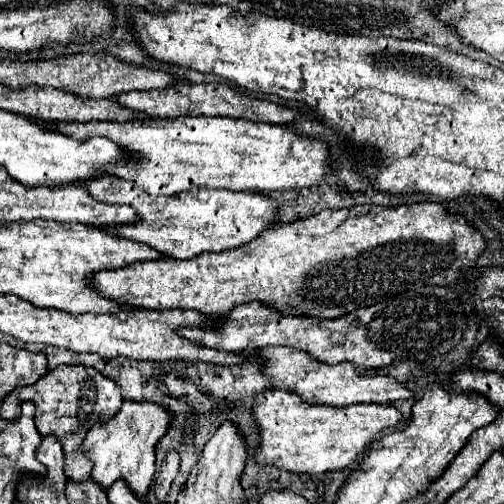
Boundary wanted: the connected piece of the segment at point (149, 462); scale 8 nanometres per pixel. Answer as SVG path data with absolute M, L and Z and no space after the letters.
M124 400L122 408L112 418L108 418L108 422L94 422L84 440L84 450L94 462L92 480L108 490L112 482L122 478L136 494L144 496L156 472L156 446L164 438L170 420L172 414L168 414L164 406L156 406L156 402Z

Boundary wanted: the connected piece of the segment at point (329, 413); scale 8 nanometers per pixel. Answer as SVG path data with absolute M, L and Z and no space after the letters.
M276 388L256 396L254 418L262 436L262 448L256 460L296 474L344 470L370 448L382 430L406 422L402 412L388 404L352 404L334 408L328 404L308 404L298 394L288 394L288 390Z

